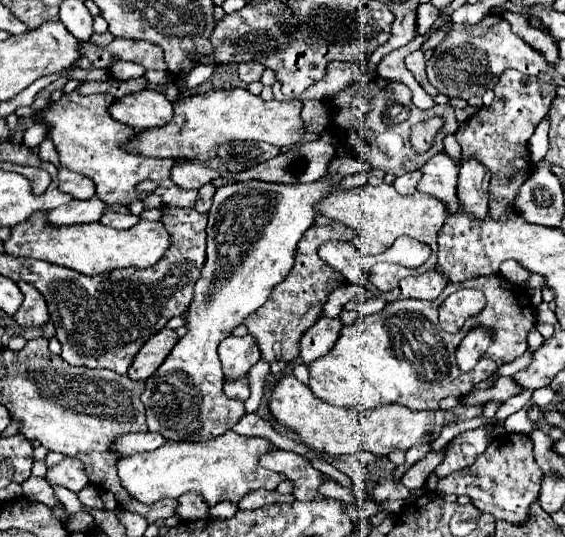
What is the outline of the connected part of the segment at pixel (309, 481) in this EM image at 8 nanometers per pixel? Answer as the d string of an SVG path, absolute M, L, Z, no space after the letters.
M272 450L260 458L260 464L268 470L282 472L294 484L294 498L296 500L324 500L326 496L318 492L318 488L326 482L324 474L310 466L310 462L296 454L284 450Z

